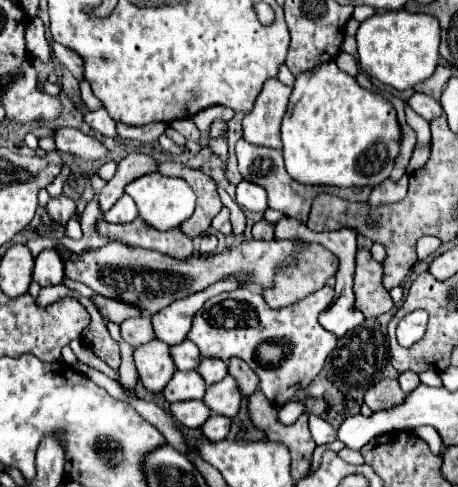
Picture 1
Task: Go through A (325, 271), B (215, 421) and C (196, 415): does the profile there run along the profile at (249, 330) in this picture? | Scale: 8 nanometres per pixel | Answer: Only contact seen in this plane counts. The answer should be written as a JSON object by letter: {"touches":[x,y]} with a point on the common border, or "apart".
{"A":{"touches":[291,303]},"B":"apart","C":"apart"}

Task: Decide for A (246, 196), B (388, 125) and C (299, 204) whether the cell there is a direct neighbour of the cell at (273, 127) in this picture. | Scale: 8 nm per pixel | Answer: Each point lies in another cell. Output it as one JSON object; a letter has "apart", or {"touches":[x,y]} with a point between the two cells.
{"A":"apart","B":{"touches":[283,117]},"C":{"touches":[260,145]}}

